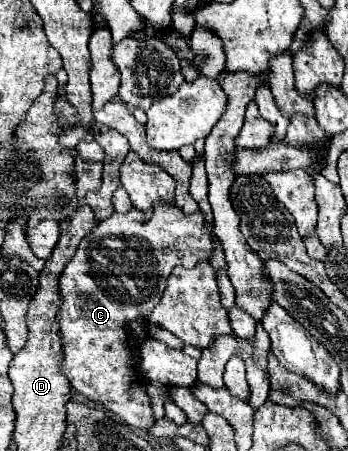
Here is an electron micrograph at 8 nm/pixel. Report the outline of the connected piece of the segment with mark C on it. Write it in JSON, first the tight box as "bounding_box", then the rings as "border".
{"bounding_box":[57,205,213,431],"border":[[[157,205],[149,223],[141,221],[141,211],[131,209],[129,213],[113,213],[103,219],[77,247],[77,253],[65,267],[59,289],[63,295],[61,313],[57,323],[61,325],[63,339],[63,373],[69,377],[71,387],[85,395],[87,399],[105,405],[111,413],[123,419],[127,425],[149,431],[155,423],[151,401],[145,391],[145,379],[139,369],[139,345],[131,331],[131,323],[137,319],[147,321],[151,309],[159,303],[167,277],[171,271],[181,265],[185,269],[195,267],[201,261],[211,261],[213,257],[213,231],[207,229],[203,213],[185,215],[175,205]]]}

